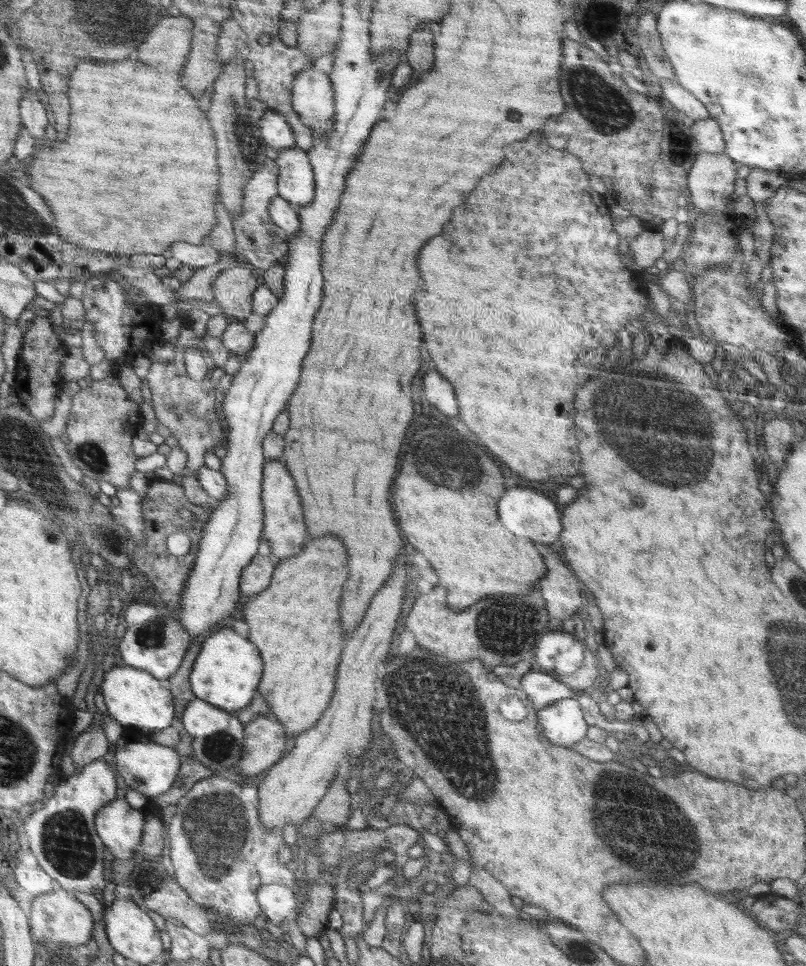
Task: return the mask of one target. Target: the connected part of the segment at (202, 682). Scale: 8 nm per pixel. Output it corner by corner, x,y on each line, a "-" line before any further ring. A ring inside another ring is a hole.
231,625
228,628
225,626
202,642
189,674
189,681
195,698
234,713
235,710
243,709
250,704
257,692
260,676
264,673
264,664
258,656
256,646
230,628

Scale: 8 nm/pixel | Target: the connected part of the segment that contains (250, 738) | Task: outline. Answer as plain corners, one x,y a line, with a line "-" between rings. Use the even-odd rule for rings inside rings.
258,716
244,726
243,751
234,768
244,778
269,769
285,754
286,731
274,716

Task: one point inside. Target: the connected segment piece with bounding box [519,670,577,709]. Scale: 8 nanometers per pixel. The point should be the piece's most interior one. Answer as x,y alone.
542,689

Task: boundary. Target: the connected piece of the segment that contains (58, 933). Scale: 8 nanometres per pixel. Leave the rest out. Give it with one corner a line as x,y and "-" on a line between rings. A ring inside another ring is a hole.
57,887
54,891
48,891
38,895
32,902
30,915
31,932
36,937
37,944
60,944
60,946
72,946
84,950
84,946
93,935
93,920
88,908
73,893

